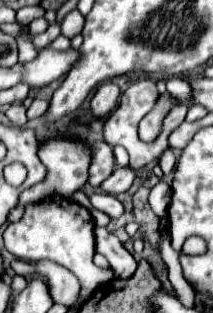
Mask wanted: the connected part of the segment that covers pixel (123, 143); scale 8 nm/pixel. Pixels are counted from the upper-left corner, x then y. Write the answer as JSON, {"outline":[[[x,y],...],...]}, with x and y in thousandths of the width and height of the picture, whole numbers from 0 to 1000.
{"outline":[[[667,252],[667,259],[629,259],[629,265],[610,265],[610,278],[573,297],[573,310],[563,310],[563,335],[516,361],[516,374],[498,380],[498,393],[488,393],[488,450],[507,457],[507,463],[526,463],[526,470],[545,470],[545,463],[563,463],[563,470],[582,470],[592,482],[601,482],[601,495],[610,495],[610,534],[620,540],[657,540],[657,534],[676,534],[676,527],[695,527],[704,514],[723,514],[732,502],[751,502],[770,482],[779,482],[779,470],[789,470],[789,431],[798,431],[798,419],[817,419],[845,393],[854,393],[878,367],[883,345],[873,335],[826,335],[826,342],[808,342],[798,348],[798,361],[770,374],[770,399],[761,399],[761,412],[751,412],[751,431],[732,438],[732,450],[714,450],[714,457],[685,457],[685,450],[667,450],[657,438],[648,438],[648,393],[657,393],[657,380],[685,367],[685,361],[704,361],[714,348],[723,348],[723,335],[732,335],[732,265],[714,259],[714,252]]]}

